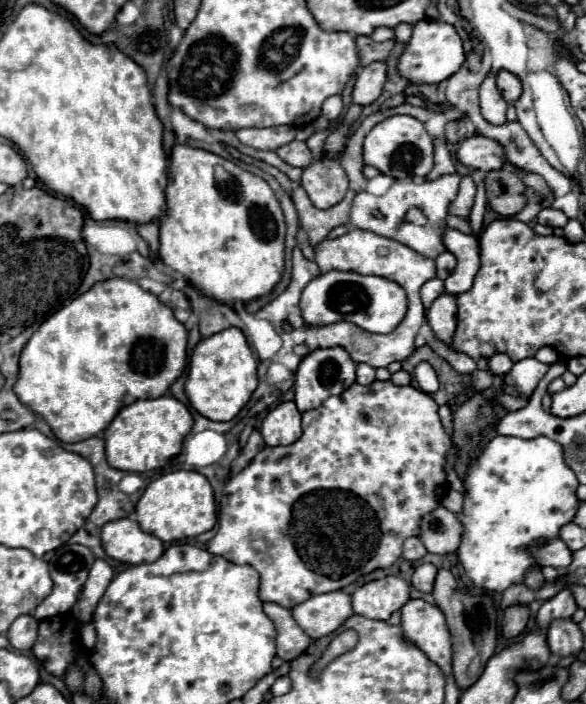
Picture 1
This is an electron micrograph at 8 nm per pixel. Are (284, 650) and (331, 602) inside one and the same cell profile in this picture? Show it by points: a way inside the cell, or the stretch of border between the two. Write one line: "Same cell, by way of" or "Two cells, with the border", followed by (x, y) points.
Two cells, with the border (291, 610), (292, 616), (295, 618), (297, 625), (299, 625), (299, 627), (301, 627), (301, 629), (303, 629), (303, 631), (313, 641)

